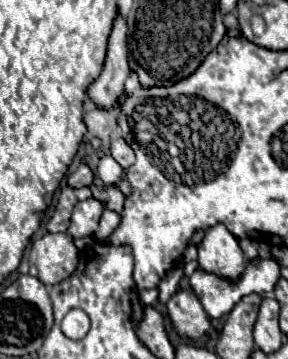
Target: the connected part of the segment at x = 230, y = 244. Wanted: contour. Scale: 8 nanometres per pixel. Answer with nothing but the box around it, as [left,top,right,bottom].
[198,224,246,280]

